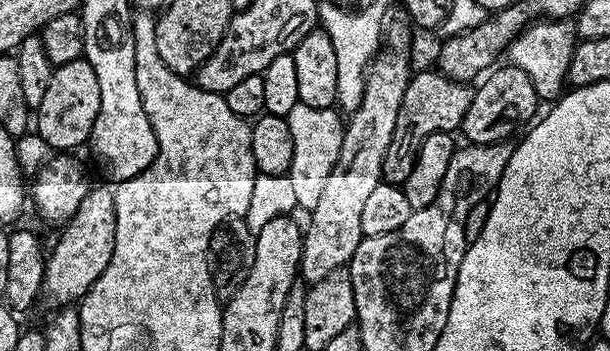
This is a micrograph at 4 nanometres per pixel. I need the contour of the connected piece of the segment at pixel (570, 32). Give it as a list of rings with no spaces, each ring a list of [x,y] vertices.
[[[538,19],[525,27],[509,44],[508,63],[523,70],[523,74],[531,78],[531,86],[535,86],[538,101],[553,102],[566,91],[567,70],[571,66],[571,56],[578,43],[577,25],[572,19]]]

